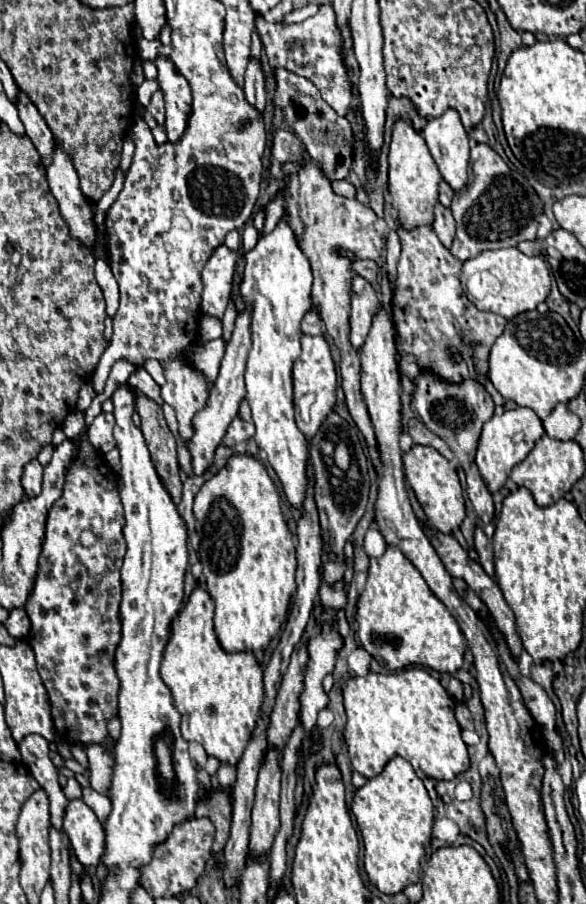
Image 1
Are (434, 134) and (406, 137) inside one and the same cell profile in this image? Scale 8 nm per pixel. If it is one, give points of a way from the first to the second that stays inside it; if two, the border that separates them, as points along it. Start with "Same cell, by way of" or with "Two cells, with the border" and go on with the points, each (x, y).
Two cells, with the border (420, 132), (433, 160), (435, 160), (436, 169), (439, 169), (442, 181)

